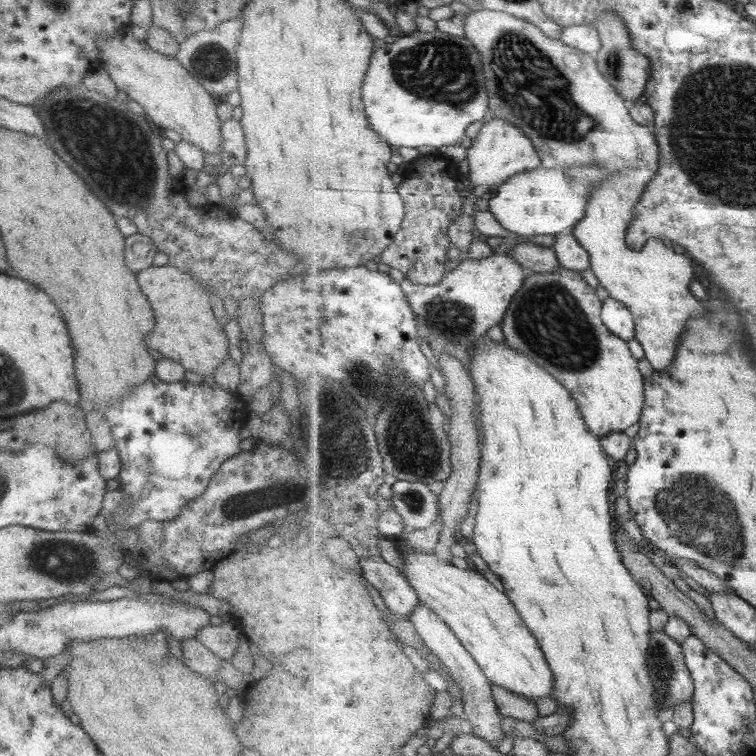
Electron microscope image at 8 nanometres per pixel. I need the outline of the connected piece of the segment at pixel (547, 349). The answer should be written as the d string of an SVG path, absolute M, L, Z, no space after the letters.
M562 266L550 273L527 273L524 286L513 297L502 322L506 343L548 369L557 381L568 388L580 406L589 433L603 438L613 433L624 433L629 426L640 422L645 408L645 378L639 372L639 359L629 350L629 344L611 332L602 320L604 301L587 284L583 274Z

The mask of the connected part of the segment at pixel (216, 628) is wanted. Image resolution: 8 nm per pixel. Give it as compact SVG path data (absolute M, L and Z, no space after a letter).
M230 621L221 625L202 626L194 637L205 649L221 660L229 660L237 651L239 642L238 627L231 625Z

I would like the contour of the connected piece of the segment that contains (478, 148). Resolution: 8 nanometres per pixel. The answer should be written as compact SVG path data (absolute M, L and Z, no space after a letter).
M490 120L482 125L477 136L471 140L466 160L470 166L468 176L472 184L487 184L492 191L512 176L542 167L542 158L533 141L515 124L509 124L505 120Z

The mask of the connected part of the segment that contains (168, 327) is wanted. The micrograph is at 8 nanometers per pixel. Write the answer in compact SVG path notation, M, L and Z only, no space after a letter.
M165 265L144 268L135 274L141 292L147 296L155 316L155 328L145 336L151 350L161 352L165 358L179 362L185 370L201 377L212 375L228 354L226 334L213 318L209 296L198 280L178 268Z

